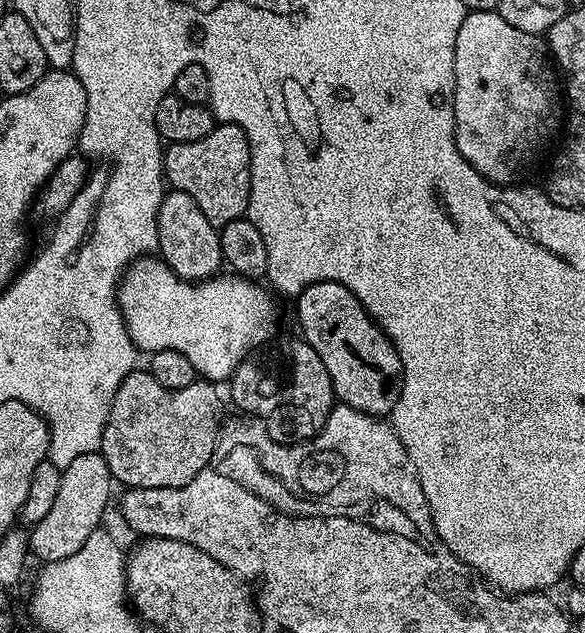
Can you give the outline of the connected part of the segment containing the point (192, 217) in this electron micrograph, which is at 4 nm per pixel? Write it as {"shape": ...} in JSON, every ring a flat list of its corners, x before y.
{"shape":[[167,191,160,202,158,211,158,246,160,258,176,273,180,280,195,282,207,279,223,267,220,250,219,229,204,218,200,206,183,192]]}

